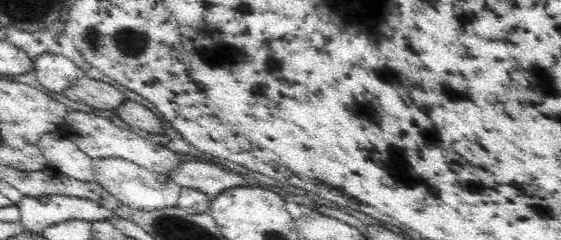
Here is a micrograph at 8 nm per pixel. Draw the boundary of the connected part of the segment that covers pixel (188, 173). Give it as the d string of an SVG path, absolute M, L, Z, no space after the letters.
M186 161L180 163L174 171L167 174L170 180L181 188L196 189L206 195L214 196L230 187L248 185L244 177L236 173L228 173L224 167L216 167L202 161Z

